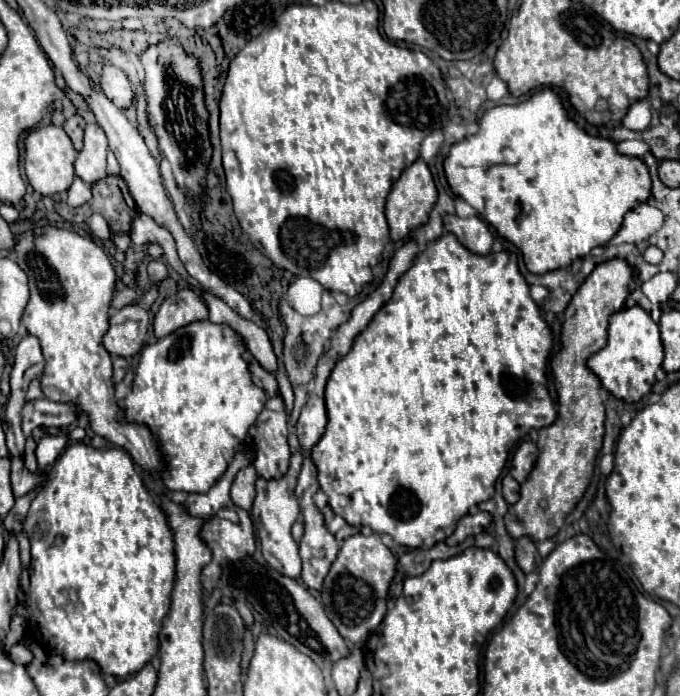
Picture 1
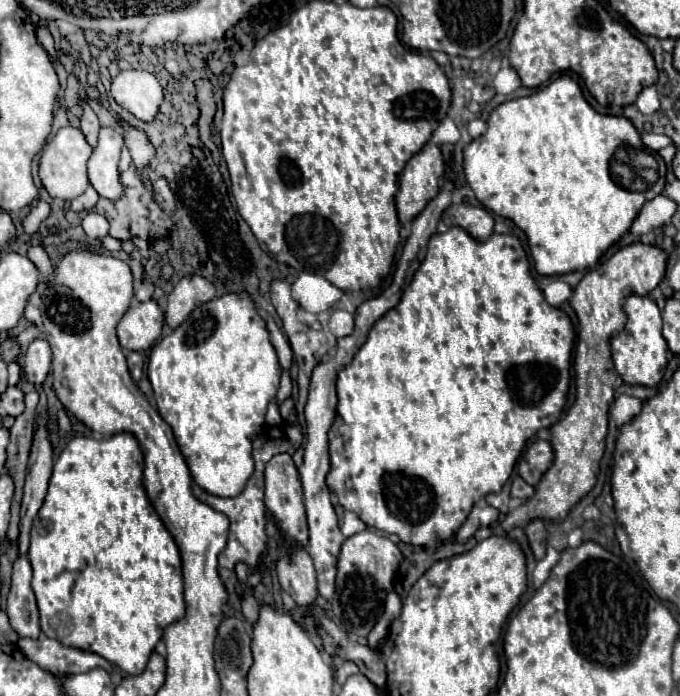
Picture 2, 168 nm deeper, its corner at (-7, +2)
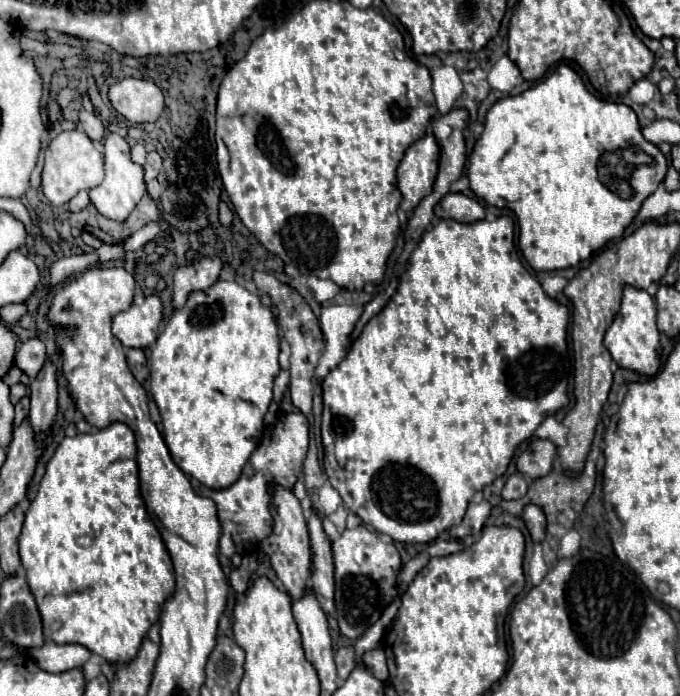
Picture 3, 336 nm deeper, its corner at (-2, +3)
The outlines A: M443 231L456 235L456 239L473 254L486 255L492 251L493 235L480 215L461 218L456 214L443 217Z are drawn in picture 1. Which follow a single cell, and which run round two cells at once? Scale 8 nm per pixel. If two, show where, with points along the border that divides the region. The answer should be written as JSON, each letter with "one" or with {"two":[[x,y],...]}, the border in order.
{"A":"one"}

